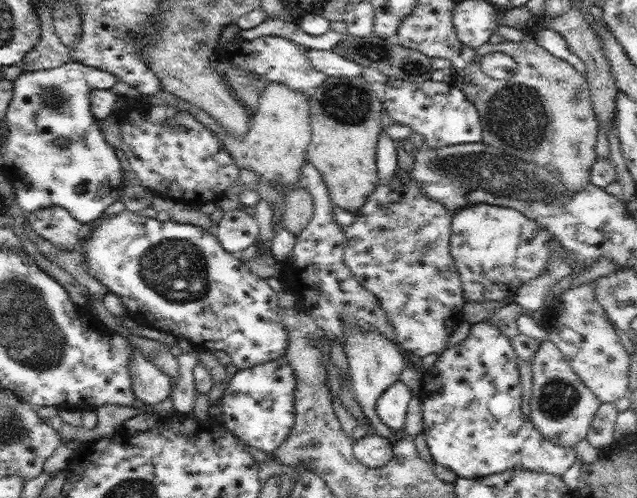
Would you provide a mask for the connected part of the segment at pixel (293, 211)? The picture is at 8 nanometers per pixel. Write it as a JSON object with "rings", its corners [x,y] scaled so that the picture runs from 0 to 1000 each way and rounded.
{"rings":[[[471,373],[468,380],[452,384],[447,392],[444,452],[462,474],[468,474],[468,468],[488,446],[493,416],[490,392],[480,376]]]}

